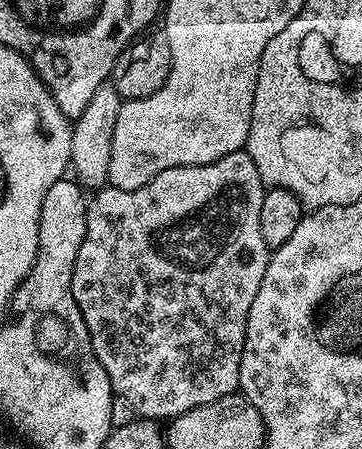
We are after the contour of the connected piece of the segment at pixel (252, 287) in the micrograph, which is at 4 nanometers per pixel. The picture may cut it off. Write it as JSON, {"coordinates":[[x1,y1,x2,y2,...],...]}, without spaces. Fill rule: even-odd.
{"coordinates":[[241,151,226,155,214,163,170,167,154,179,150,179,150,183,134,191,105,187,93,196,96,198,88,201,86,239,82,239,78,259,74,259,72,276,74,303,78,303,82,311,82,319,86,323,94,355,98,363,102,363,110,379,113,394,119,400,121,397,136,412,133,414,137,418,171,419,194,407,214,403,214,399,222,399,239,390,242,347,246,339,246,319,250,315,250,306,254,304,254,295,258,295,258,287,262,287,262,275,266,275,270,256,269,247,263,241,261,230,261,208,265,192,266,186,258,175,258,167,254,167,254,159,250,159,247,151]]}

